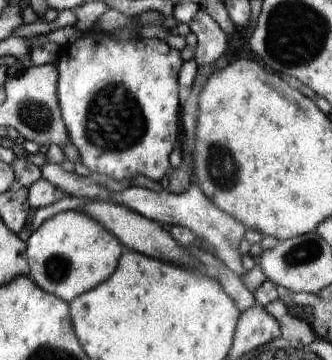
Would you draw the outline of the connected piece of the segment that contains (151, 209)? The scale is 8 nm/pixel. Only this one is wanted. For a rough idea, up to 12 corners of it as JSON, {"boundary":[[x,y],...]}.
{"boundary":[[129,185],[113,203],[190,229],[238,277],[247,228],[198,185],[184,193]]}

